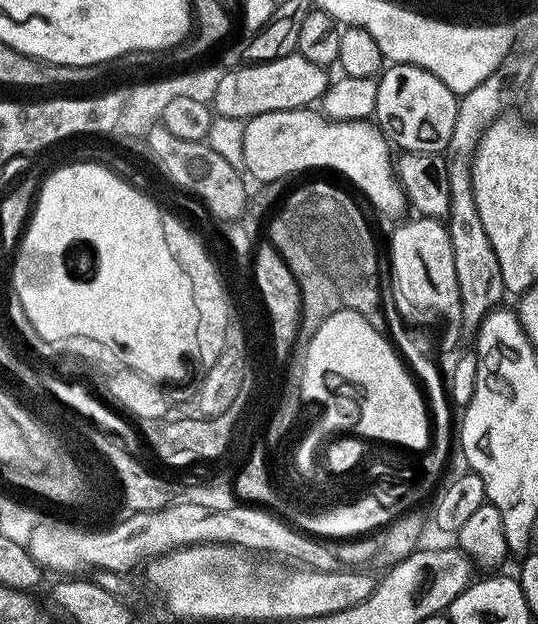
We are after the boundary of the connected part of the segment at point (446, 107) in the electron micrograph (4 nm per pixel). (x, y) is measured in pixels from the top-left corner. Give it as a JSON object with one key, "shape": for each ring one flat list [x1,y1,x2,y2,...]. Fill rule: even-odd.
{"shape":[[389,63,377,79,375,123,394,148,415,155,441,155,455,133,459,96,443,85,434,73,419,65]]}

